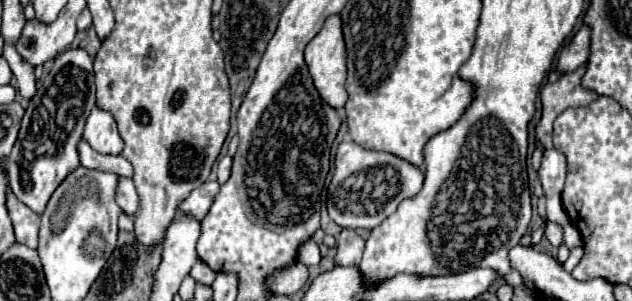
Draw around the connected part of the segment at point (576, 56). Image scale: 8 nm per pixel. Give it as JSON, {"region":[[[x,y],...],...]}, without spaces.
{"region":[[[583,25],[569,45],[565,45],[559,53],[559,69],[569,73],[581,67],[589,59],[589,45],[591,45],[591,27]]]}

